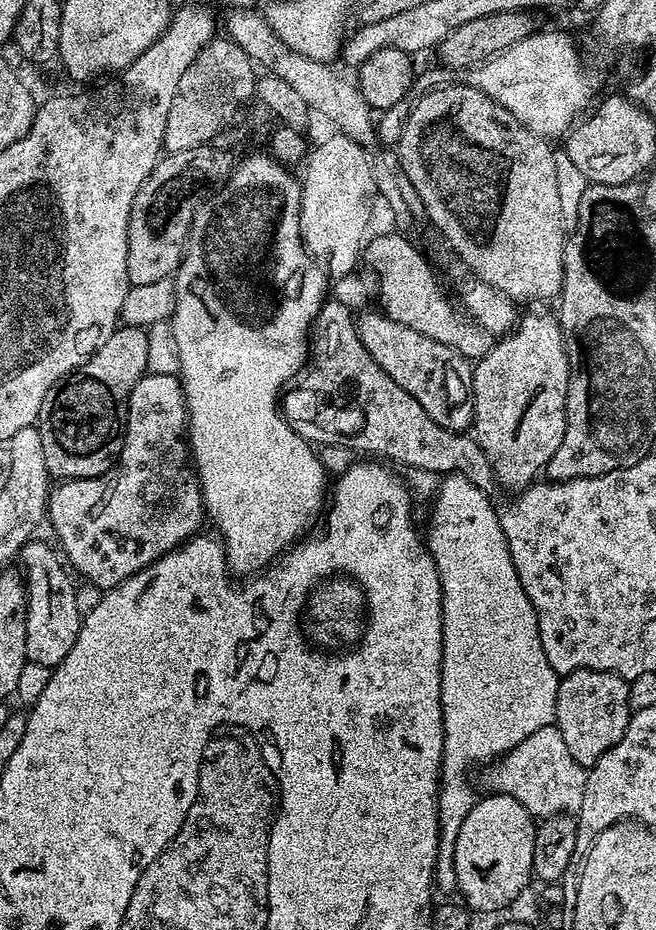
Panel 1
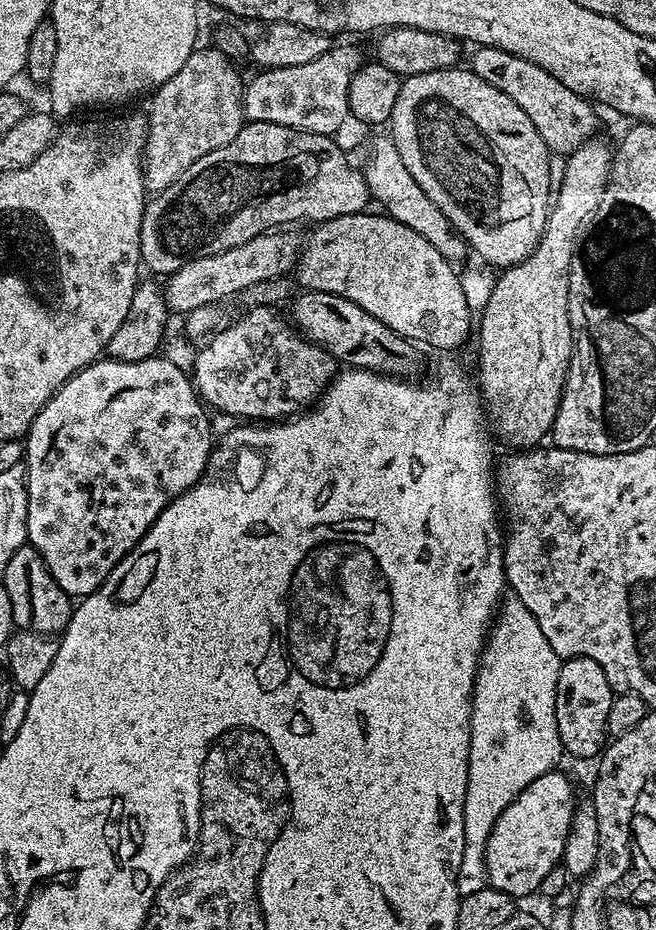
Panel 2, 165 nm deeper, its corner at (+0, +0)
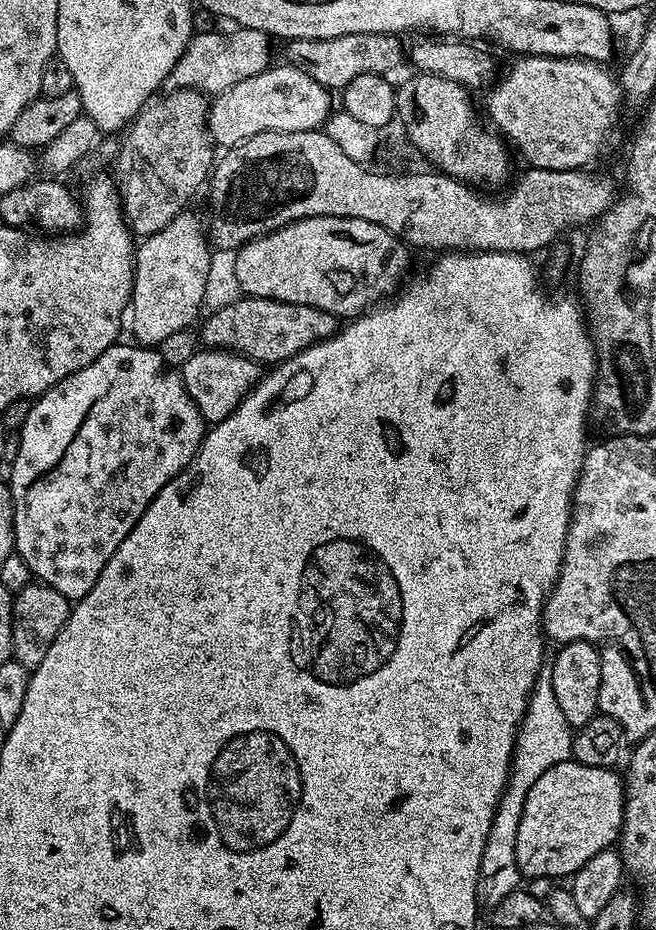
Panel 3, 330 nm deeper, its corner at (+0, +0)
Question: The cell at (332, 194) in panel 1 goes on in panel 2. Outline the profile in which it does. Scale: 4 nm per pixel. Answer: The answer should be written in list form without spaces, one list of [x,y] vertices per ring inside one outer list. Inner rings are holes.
[[[292,230],[264,232],[258,238],[250,238],[250,242],[234,246],[222,254],[210,254],[194,258],[194,262],[186,262],[186,266],[167,277],[162,288],[164,301],[173,313],[196,312],[215,300],[224,300],[235,292],[244,292],[247,288],[254,287],[255,284],[264,284],[283,272],[291,273],[301,251],[301,237],[296,237]]]

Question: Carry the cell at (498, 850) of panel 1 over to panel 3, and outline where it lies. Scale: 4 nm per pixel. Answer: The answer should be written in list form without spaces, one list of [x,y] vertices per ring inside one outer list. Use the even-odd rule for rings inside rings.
[[[563,760],[546,769],[530,786],[526,806],[522,806],[522,822],[518,822],[518,842],[514,842],[521,877],[570,878],[594,854],[619,841],[624,825],[624,781],[618,773]]]

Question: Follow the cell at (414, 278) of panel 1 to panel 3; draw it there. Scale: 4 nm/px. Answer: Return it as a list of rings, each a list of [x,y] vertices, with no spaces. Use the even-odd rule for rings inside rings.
[[[315,216],[296,220],[270,234],[251,240],[249,244],[243,244],[235,253],[236,280],[240,283],[244,296],[290,302],[298,306],[314,306],[337,318],[352,318],[379,305],[405,283],[409,275],[407,251],[409,249],[401,241],[374,222],[353,216]]]

